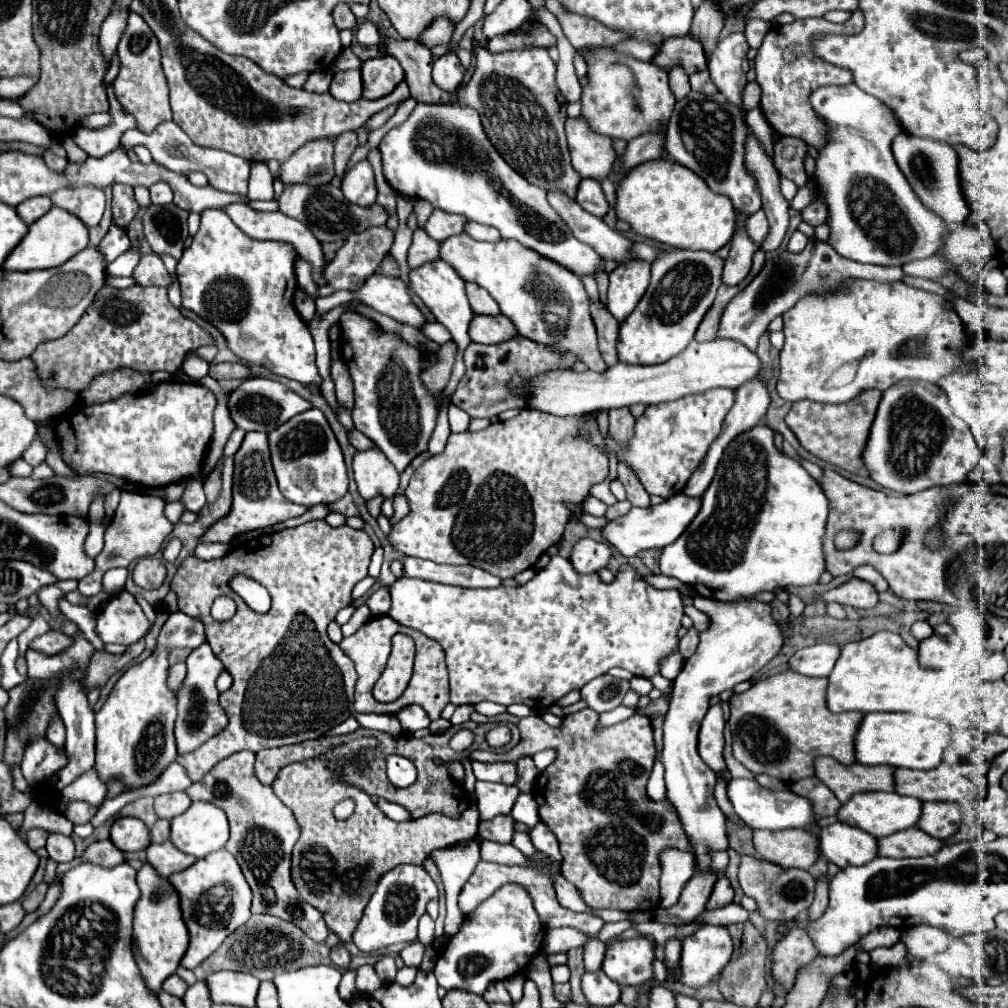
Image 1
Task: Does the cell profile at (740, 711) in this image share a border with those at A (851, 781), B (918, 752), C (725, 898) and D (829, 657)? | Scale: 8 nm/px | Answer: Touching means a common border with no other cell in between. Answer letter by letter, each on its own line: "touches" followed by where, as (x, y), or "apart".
A: touches (831, 757)
B: touches (854, 737)
C: apart
D: touches (796, 672)

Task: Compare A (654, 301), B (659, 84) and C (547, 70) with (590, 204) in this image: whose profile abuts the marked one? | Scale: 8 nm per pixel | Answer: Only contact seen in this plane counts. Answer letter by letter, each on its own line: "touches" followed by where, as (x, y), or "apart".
A: apart
B: apart
C: touches (577, 188)

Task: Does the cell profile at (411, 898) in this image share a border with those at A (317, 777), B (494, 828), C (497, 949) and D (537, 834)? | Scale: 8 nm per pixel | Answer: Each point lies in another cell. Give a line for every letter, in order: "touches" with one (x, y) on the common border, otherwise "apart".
A: touches (375, 889)
B: apart
C: apart
D: apart

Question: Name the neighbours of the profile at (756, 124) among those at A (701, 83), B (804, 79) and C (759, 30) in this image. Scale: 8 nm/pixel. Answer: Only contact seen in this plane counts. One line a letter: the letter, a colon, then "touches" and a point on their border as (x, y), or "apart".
A: apart
B: touches (765, 118)
C: apart

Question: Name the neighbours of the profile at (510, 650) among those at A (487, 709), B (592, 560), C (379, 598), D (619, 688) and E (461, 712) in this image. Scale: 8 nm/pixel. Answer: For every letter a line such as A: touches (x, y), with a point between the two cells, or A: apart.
A: touches (491, 701)
B: touches (580, 571)
C: touches (390, 600)
D: touches (592, 679)
E: touches (465, 704)

